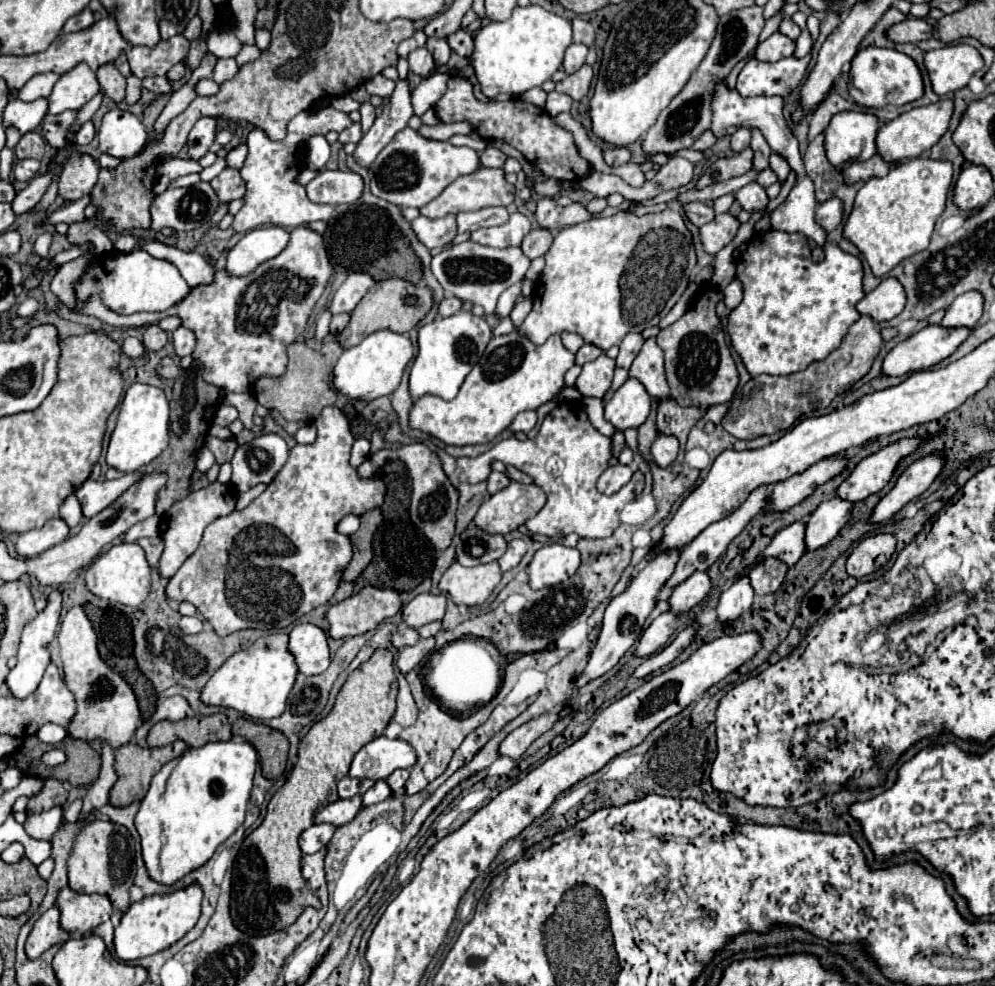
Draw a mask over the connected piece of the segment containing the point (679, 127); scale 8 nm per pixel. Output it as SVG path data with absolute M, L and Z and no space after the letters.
M750 6L750 8L740 8L740 10L732 10L730 14L724 14L718 22L718 30L716 30L716 38L706 54L706 58L702 60L702 64L696 68L696 72L690 76L688 84L682 88L682 92L668 104L668 108L664 108L656 120L656 124L646 132L644 140L642 140L642 150L646 154L672 154L680 148L690 148L700 136L702 132L706 132L710 128L710 120L712 120L712 112L710 112L710 94L712 94L712 86L716 80L726 78L728 72L732 70L732 66L742 60L744 56L748 56L750 50L756 48L758 44L758 36L764 28L764 16L762 16L764 8L760 6Z

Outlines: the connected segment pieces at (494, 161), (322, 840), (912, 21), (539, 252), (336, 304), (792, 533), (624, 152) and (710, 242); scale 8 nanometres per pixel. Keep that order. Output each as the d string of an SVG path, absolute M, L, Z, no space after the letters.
M488 146L482 154L480 154L480 164L486 168L502 168L506 162L506 154L494 146Z
M314 824L314 826L310 826L300 836L300 850L304 854L314 854L314 852L322 850L330 842L334 830L336 830L334 824Z
M906 18L888 30L892 42L920 42L934 36L934 26L924 18Z
M538 228L538 230L532 230L532 232L524 238L522 250L524 250L524 254L526 254L530 260L534 260L534 258L544 256L544 254L548 252L548 248L552 246L552 240L554 240L554 236L552 236L550 230Z
M350 272L348 278L342 282L342 286L336 290L330 312L340 314L340 312L352 312L354 306L364 298L364 294L374 286L374 278L368 272Z
M794 522L794 524L786 526L784 530L780 530L772 538L772 542L766 546L762 556L752 566L762 562L762 558L778 558L780 562L784 562L788 566L794 566L804 552L806 552L806 546L804 546L804 524L802 522Z
M608 148L604 152L604 160L608 166L622 166L630 160L630 152L628 148Z
M718 214L712 222L704 224L700 228L700 238L702 238L702 244L704 244L704 250L708 254L716 254L720 252L724 246L728 246L736 232L740 228L740 222L732 216L732 214Z

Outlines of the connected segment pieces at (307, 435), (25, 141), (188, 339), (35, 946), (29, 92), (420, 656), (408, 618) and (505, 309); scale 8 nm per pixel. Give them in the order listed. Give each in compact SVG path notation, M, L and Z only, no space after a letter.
M304 424L298 432L296 432L296 442L298 444L312 444L316 440L316 426L314 424Z
M28 132L28 134L24 134L20 138L20 142L14 148L14 152L16 152L18 158L34 158L34 160L40 160L44 156L44 146L46 146L46 142L44 142L42 134Z
M178 326L172 334L172 342L174 342L174 348L176 348L176 354L182 358L186 354L192 354L194 352L194 346L196 346L196 336L192 330L184 328L184 326Z
M52 906L46 910L34 924L28 940L26 940L26 954L28 958L38 958L54 944L64 944L70 938L70 932L62 930L60 926L60 910Z
M52 72L34 76L34 78L30 78L30 80L26 82L26 86L18 92L18 98L20 98L22 102L34 102L34 100L40 98L40 96L46 96L46 98L48 98L50 92L52 92L54 82L56 82L58 78L60 78L60 76L58 76L58 74L52 74Z
M426 638L426 640L420 640L418 644L414 646L408 646L408 648L402 648L398 652L398 662L396 666L400 668L402 674L408 674L410 670L414 670L416 666L422 664L422 660L434 650L434 638Z
M418 594L402 608L402 620L412 628L422 628L428 622L442 620L446 612L446 596L444 594Z
M516 282L514 286L510 286L508 290L502 292L502 296L500 296L500 300L498 300L498 306L496 306L496 314L498 314L500 318L504 318L504 316L508 316L508 314L512 312L514 300L520 296L520 290L522 290L522 282Z

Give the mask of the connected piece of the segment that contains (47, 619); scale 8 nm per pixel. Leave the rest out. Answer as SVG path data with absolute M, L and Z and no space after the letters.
M56 588L56 590L50 592L46 608L34 620L30 620L24 626L24 630L22 630L22 642L20 642L20 650L18 650L18 664L10 670L10 674L6 678L6 684L8 684L10 692L16 698L26 698L28 694L32 694L38 688L38 682L42 680L42 674L44 674L46 666L50 664L50 648L48 648L48 644L56 636L58 620L60 620L60 610L62 610L62 594Z

